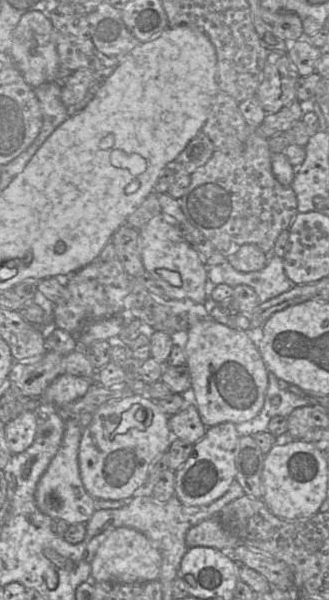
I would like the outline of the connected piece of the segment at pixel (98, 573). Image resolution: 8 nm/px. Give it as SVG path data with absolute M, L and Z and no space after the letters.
M121 527L111 532L98 548L91 563L91 581L144 583L158 580L161 566L160 551L143 533Z

